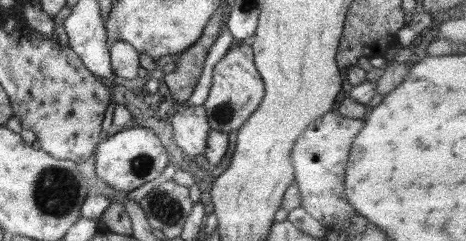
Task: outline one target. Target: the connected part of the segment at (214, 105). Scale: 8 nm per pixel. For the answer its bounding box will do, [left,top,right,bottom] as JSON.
[203,45,264,134]

